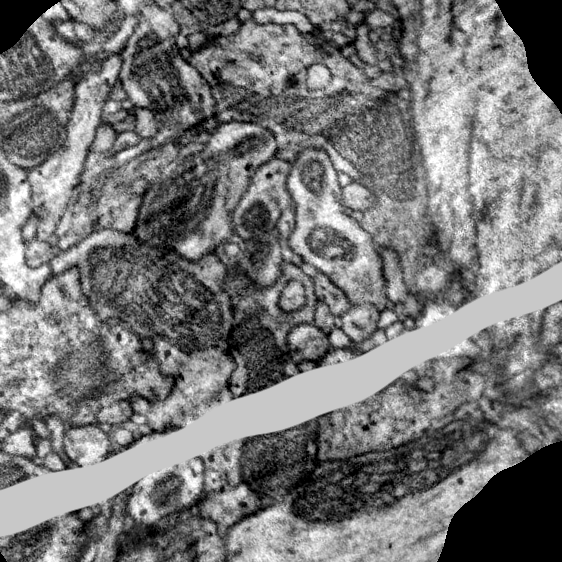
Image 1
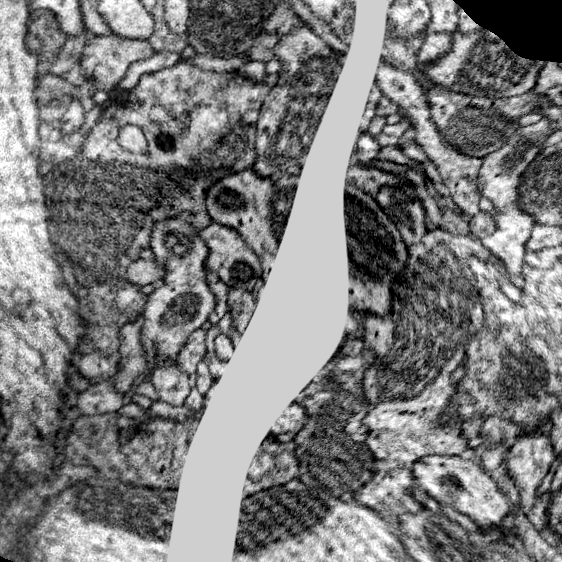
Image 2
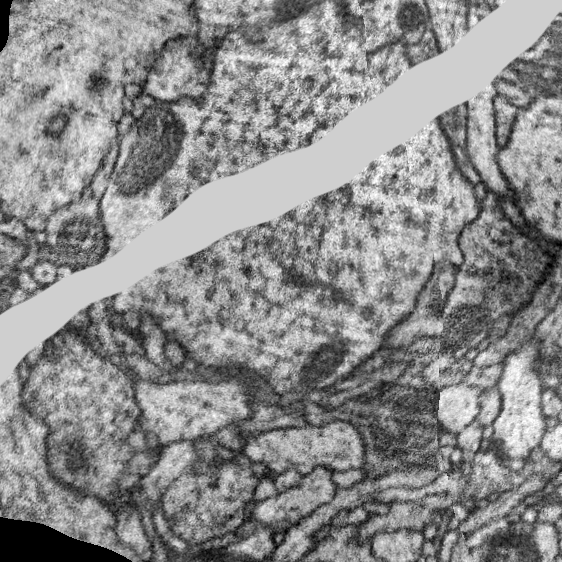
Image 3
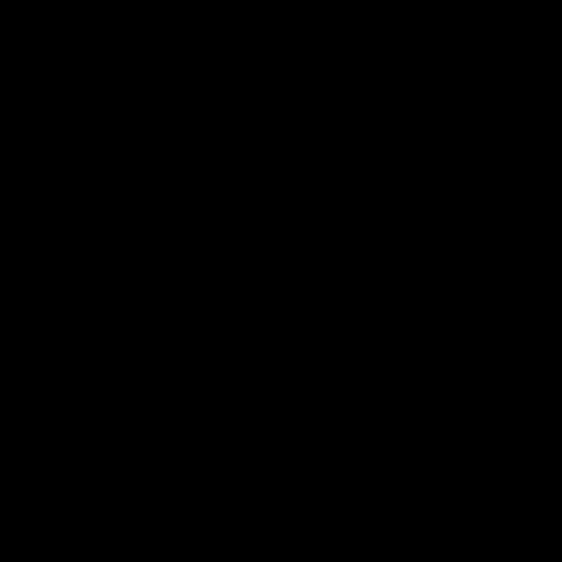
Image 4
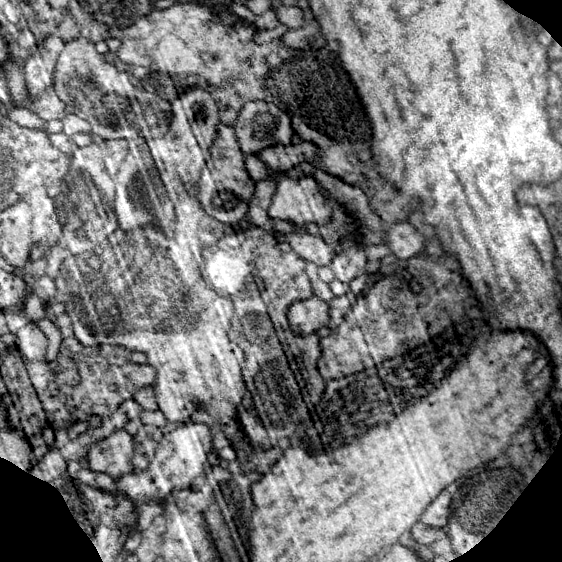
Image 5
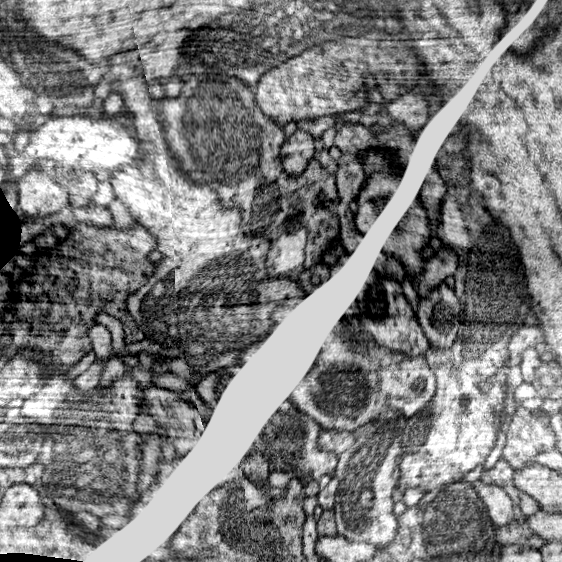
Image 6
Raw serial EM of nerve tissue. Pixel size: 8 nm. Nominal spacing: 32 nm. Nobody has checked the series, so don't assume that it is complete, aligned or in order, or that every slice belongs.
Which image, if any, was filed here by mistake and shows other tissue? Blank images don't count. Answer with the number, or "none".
3

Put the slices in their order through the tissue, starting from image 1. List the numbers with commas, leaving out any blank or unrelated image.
1, 2, 6, 5

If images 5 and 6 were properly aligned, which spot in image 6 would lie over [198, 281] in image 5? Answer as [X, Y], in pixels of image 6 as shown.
[261, 277]

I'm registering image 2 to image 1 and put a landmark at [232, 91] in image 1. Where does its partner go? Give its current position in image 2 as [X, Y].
[234, 139]

